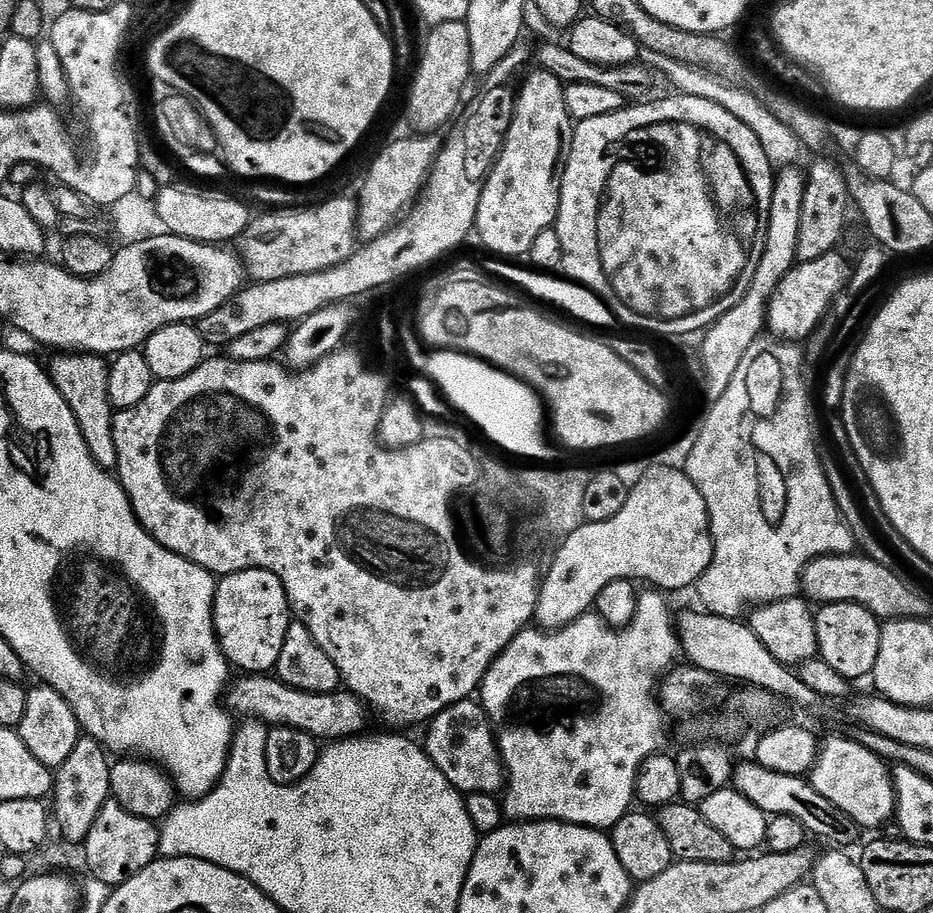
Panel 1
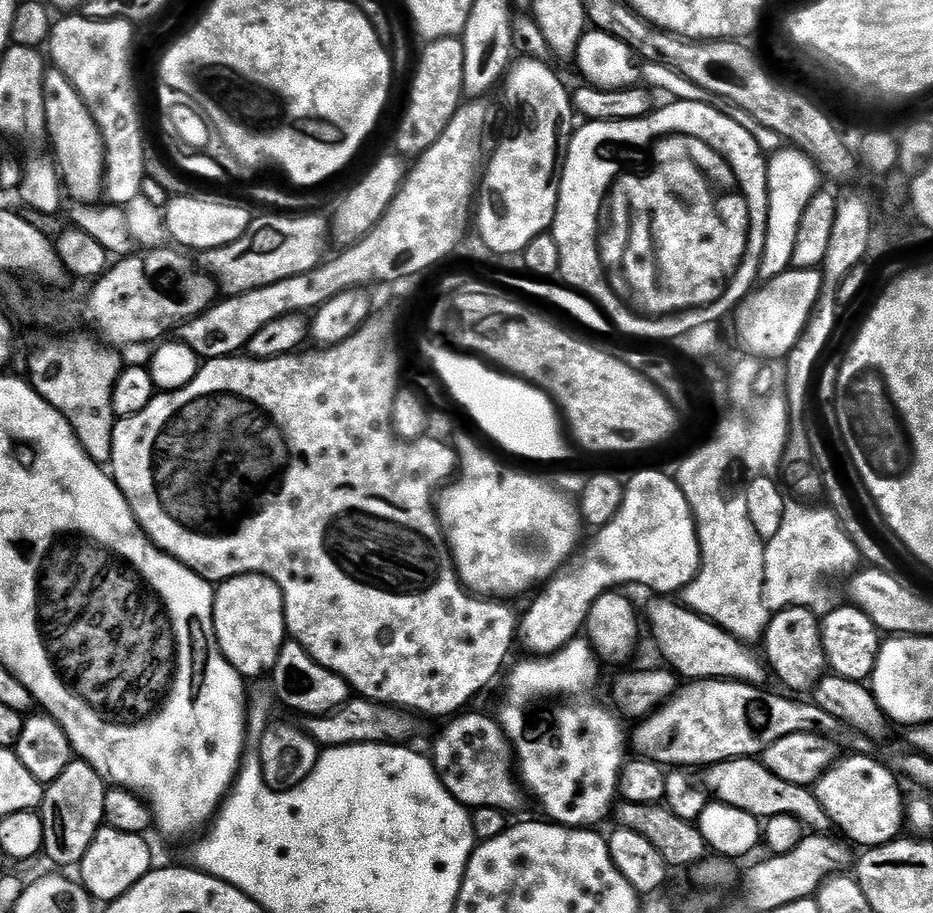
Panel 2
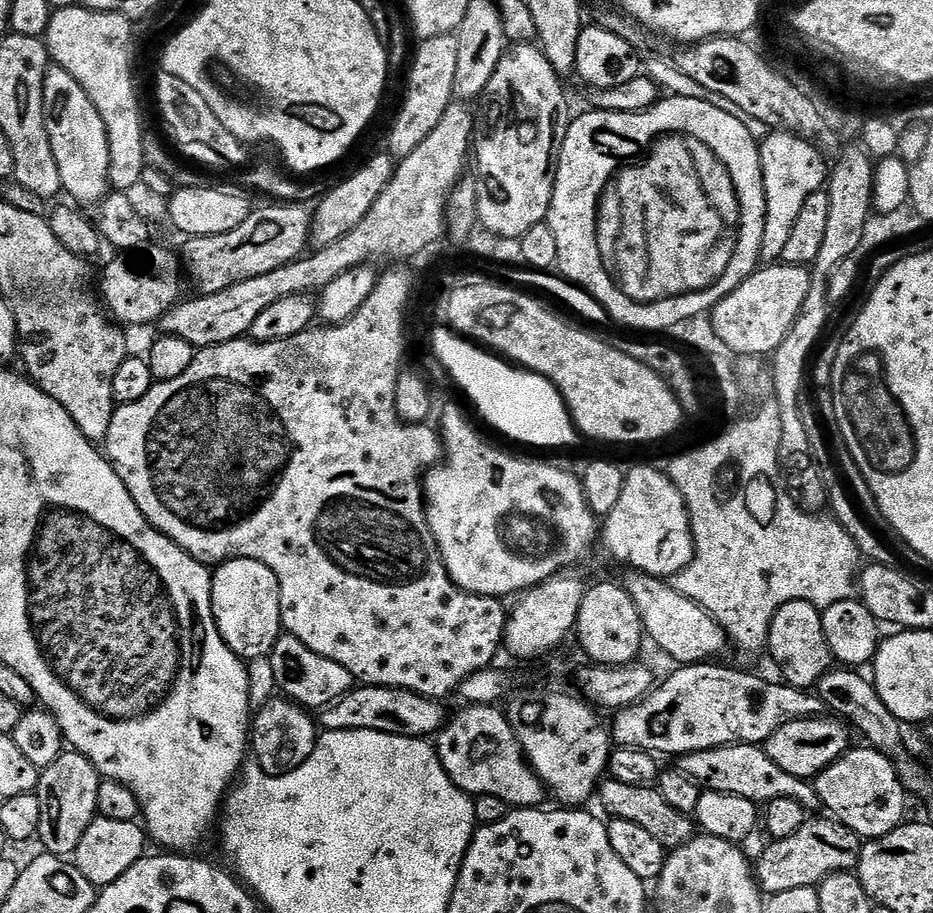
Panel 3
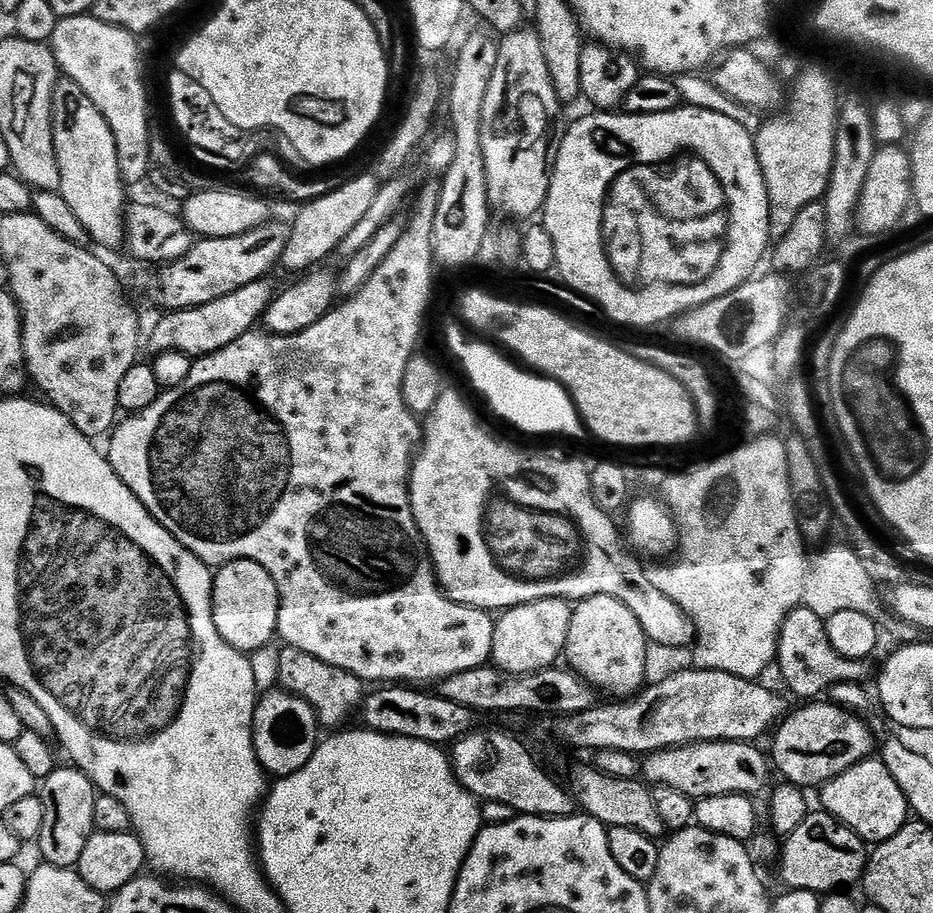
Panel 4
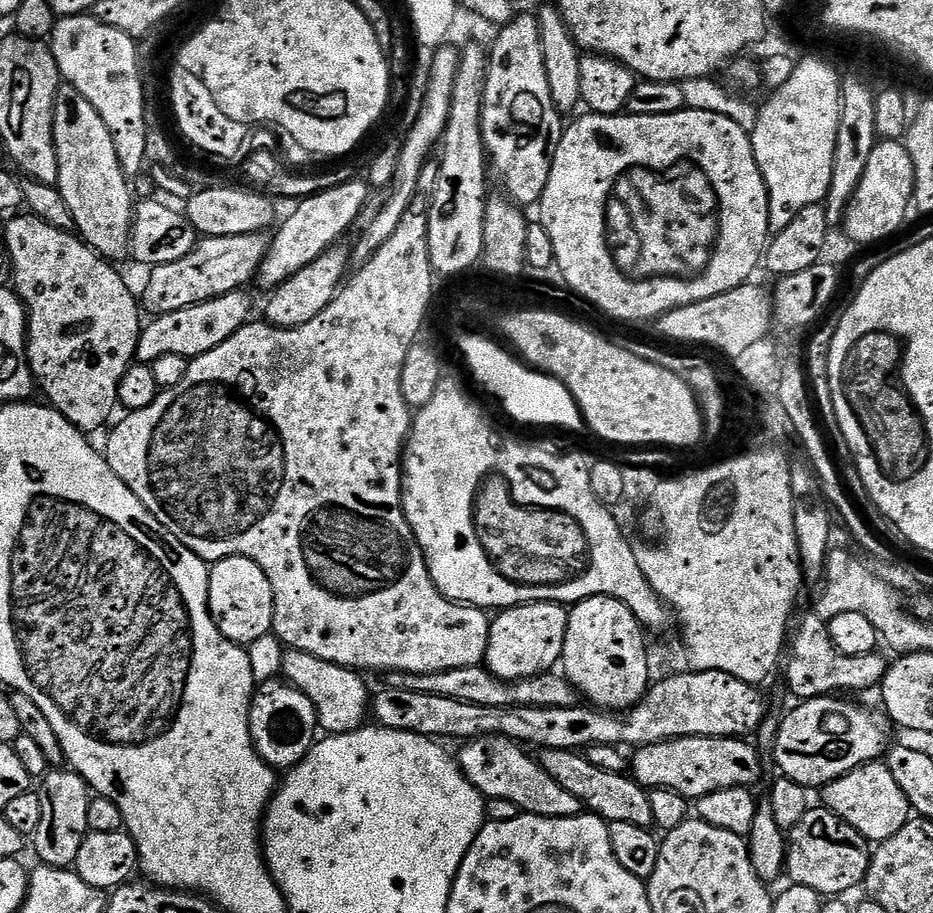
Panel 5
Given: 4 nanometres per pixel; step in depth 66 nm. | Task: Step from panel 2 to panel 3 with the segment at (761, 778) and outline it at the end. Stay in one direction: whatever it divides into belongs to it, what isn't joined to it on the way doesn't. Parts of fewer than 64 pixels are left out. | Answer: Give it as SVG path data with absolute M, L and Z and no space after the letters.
M731 744L726 748L711 748L706 752L691 752L688 756L679 757L678 764L689 781L703 786L707 791L741 796L747 800L753 800L758 806L767 806L774 800L782 799L798 802L803 808L809 810L815 809L814 806L817 807L818 804L815 787L809 781L799 780L794 774L786 774L786 770L782 770L768 757L767 751L763 747L755 744Z

